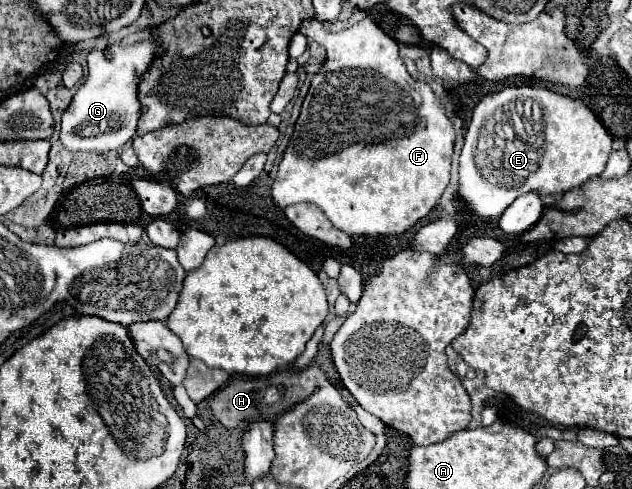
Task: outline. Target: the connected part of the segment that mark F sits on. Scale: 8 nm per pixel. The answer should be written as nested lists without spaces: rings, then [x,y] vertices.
[[[365,16],[363,20],[359,20],[349,30],[343,30],[343,32],[337,32],[337,34],[327,32],[323,28],[323,24],[317,22],[317,20],[303,20],[299,30],[307,38],[313,38],[313,40],[317,40],[319,44],[323,44],[327,48],[327,60],[325,60],[323,70],[319,74],[315,74],[315,78],[311,80],[311,88],[309,88],[309,92],[305,96],[305,102],[301,106],[301,114],[299,114],[299,120],[295,124],[295,132],[293,132],[293,136],[289,140],[289,146],[287,146],[287,150],[283,154],[283,160],[279,162],[277,178],[273,180],[273,186],[271,186],[273,200],[281,208],[287,208],[287,206],[293,206],[293,204],[299,204],[299,202],[315,204],[331,220],[333,226],[337,226],[339,230],[347,232],[349,236],[379,236],[379,234],[403,234],[403,232],[407,232],[423,216],[429,214],[429,210],[437,204],[439,196],[443,194],[445,186],[449,184],[451,154],[453,154],[453,144],[455,144],[455,132],[453,132],[451,120],[445,116],[445,110],[441,108],[441,104],[439,104],[437,96],[433,94],[433,90],[429,88],[429,84],[413,80],[407,74],[405,64],[403,64],[403,60],[399,56],[397,42],[391,36],[387,36],[373,22],[373,18]]]

